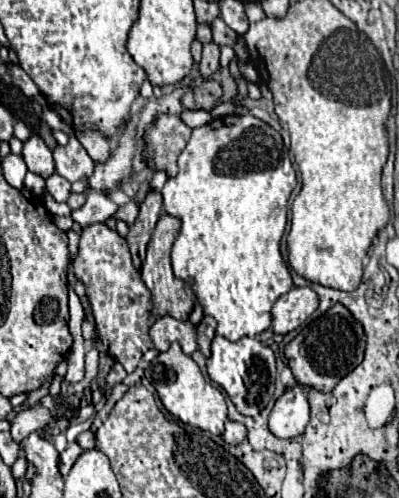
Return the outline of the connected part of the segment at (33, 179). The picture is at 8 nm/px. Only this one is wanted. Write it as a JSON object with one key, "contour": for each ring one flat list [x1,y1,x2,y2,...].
{"contour":[[30,171,25,176,24,186,36,195,42,194,46,187,45,180]]}

